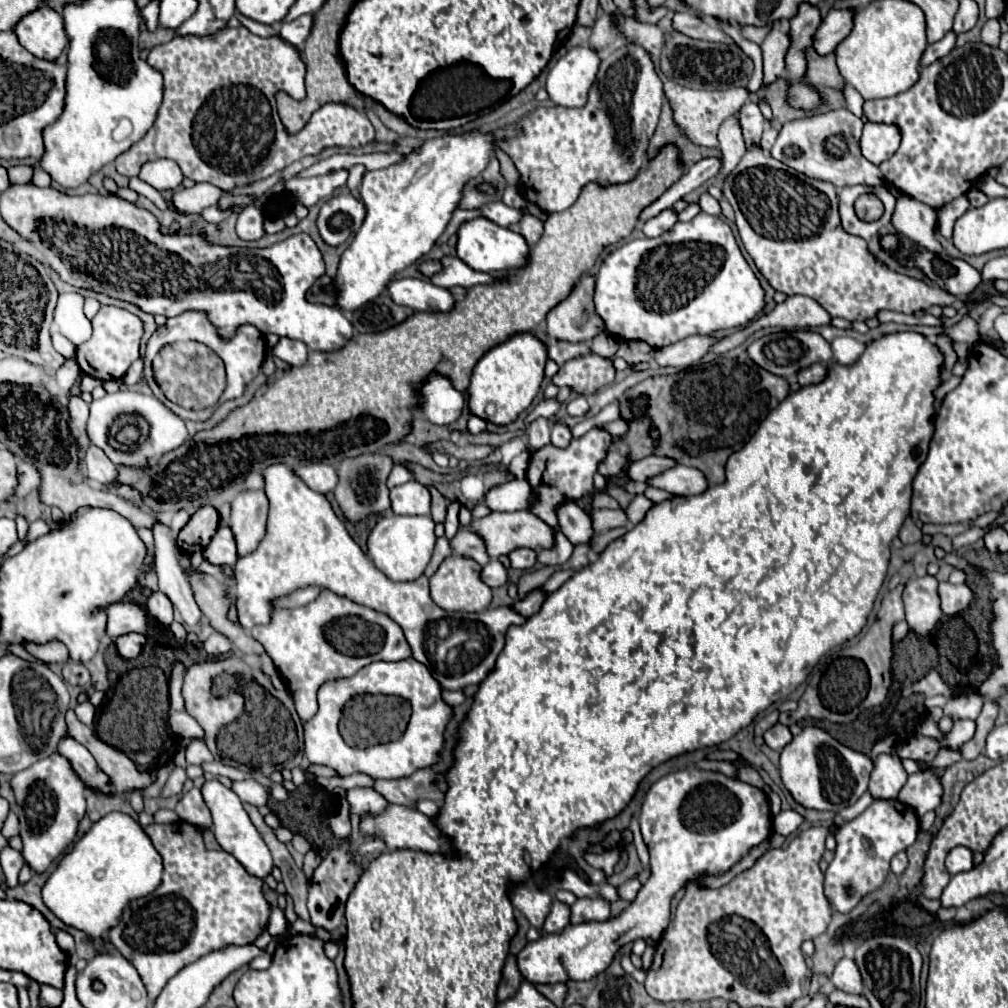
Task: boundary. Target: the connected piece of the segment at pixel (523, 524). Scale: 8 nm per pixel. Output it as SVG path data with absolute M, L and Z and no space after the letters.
M521 510L521 512L511 512L511 514L501 514L501 512L491 512L485 518L479 520L471 520L471 524L467 526L467 530L479 534L487 546L487 554L489 558L499 558L501 554L509 554L515 548L551 548L553 544L553 530L539 520L535 514L531 514L529 510Z

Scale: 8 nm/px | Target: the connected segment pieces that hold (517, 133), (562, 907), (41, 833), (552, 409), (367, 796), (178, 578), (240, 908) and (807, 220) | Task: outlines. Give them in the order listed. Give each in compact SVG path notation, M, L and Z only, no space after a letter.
M625 44L601 60L585 106L539 106L517 122L497 128L493 144L513 160L523 198L547 214L563 212L577 200L583 186L631 182L647 166L647 148L659 122L661 104L663 84L649 54L637 44Z
M553 902L551 912L545 920L545 932L561 934L569 924L569 918L571 918L571 908L565 902Z
M51 754L27 770L21 770L13 776L11 786L17 798L17 816L21 822L19 836L23 840L23 858L25 864L35 872L45 872L61 854L75 842L79 820L85 816L85 784L73 772L67 758L61 754Z
M549 398L549 400L541 400L539 404L537 404L537 408L527 416L527 424L531 424L535 418L539 418L539 416L543 416L543 418L551 418L551 416L555 416L557 412L559 412L559 408L561 408L561 402L557 400L557 398Z
M353 788L347 790L347 800L351 804L351 824L353 836L359 836L359 820L363 814L379 814L387 808L387 800L373 788Z
M157 524L153 526L153 536L155 536L155 568L159 576L159 590L169 596L173 606L181 612L183 622L193 628L197 624L197 606L187 576L183 574L175 558L175 540L171 528L167 524Z
M179 820L175 824L149 824L143 826L143 830L163 858L161 884L151 894L127 904L127 910L123 910L117 926L109 930L109 940L135 966L149 992L149 998L155 1000L163 986L187 964L223 946L253 944L267 926L271 906L261 892L263 880L247 874L247 870L225 850L205 850L203 834L197 826Z
M761 148L747 150L737 168L725 178L723 196L735 210L735 224L745 250L777 292L785 292L787 296L809 296L819 302L831 316L841 316L851 322L875 318L881 310L915 314L917 310L927 310L931 306L943 308L955 302L955 296L941 290L939 286L929 286L923 280L893 272L883 262L879 262L869 252L863 238L847 234L843 226L839 226L839 198L831 184L811 180L805 174L791 170L787 164L771 158Z

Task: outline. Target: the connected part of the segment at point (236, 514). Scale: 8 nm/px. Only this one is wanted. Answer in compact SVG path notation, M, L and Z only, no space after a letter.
M243 490L231 502L229 526L235 534L239 556L253 552L265 536L267 510L269 502L265 490Z

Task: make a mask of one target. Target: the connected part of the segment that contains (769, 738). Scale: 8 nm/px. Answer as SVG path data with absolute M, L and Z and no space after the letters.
M777 724L777 726L773 726L771 730L767 730L767 732L763 734L763 738L765 738L765 744L767 744L767 746L771 746L771 748L777 750L777 752L781 752L781 750L793 740L793 734L789 732L787 726Z

